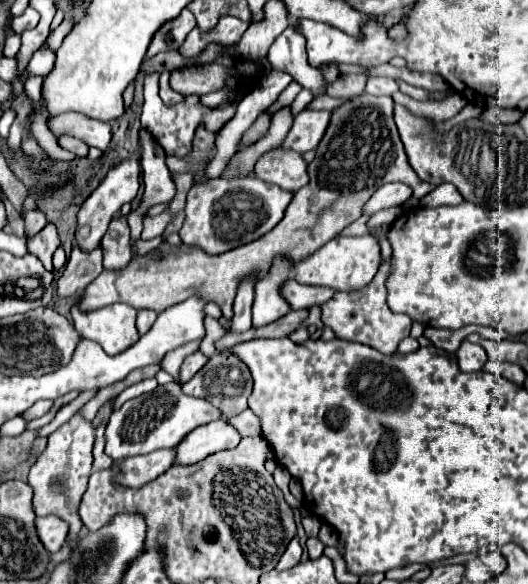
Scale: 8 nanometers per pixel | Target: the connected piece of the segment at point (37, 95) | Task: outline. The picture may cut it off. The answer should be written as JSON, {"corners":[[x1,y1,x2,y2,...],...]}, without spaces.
{"corners":[[30,75,25,83,25,91,28,97,37,103,42,96,42,85,44,78,41,76]]}

